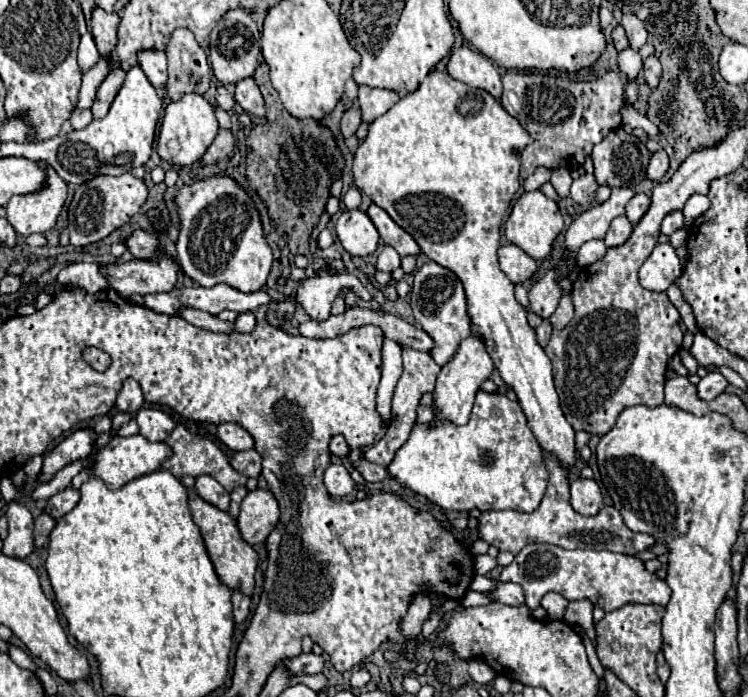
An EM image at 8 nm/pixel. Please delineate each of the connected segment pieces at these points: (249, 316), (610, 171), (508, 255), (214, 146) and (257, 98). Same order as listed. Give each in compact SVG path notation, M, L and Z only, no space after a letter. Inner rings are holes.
M244 312L244 314L240 314L240 316L236 318L236 322L232 324L232 328L234 328L236 332L252 332L252 330L254 330L254 324L256 324L254 314L252 314L252 312Z
M616 128L600 144L594 146L592 160L594 160L594 176L598 184L610 186L610 188L630 188L630 186L640 184L646 178L644 170L648 168L650 152L646 144L638 140L634 134L628 134L622 128Z
M514 244L498 248L498 262L512 284L522 284L536 272L536 262Z
M220 128L220 130L218 130L218 136L214 138L214 142L210 144L210 148L208 148L206 154L202 156L204 164L212 164L212 162L218 162L218 160L224 160L224 158L232 152L234 142L236 142L236 138L234 138L232 130Z
M244 78L236 82L236 102L244 108L244 112L264 118L264 98L254 82L254 78Z

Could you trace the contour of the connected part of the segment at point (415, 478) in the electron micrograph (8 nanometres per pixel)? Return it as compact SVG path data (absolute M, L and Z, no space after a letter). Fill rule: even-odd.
M478 392L468 424L442 424L438 420L430 424L414 426L408 440L396 450L392 462L388 464L390 478L400 486L426 496L430 502L444 510L470 512L470 510L516 510L534 512L546 492L548 474L542 464L542 446L532 434L526 414L518 402L512 402L504 394Z

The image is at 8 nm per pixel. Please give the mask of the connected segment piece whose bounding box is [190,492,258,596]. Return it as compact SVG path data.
M190 492L190 510L192 510L196 526L202 532L206 550L210 554L210 560L214 564L214 570L216 570L220 582L224 586L228 586L230 590L236 590L236 592L242 592L246 596L252 596L252 592L254 592L254 574L256 574L256 568L258 568L258 554L240 536L240 530L238 530L236 522L226 512L216 510L214 506L208 506L194 492Z

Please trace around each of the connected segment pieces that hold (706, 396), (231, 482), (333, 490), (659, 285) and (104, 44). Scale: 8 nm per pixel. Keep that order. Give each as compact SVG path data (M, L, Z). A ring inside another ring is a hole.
M708 372L700 382L698 382L698 398L700 400L714 400L718 394L724 392L728 386L726 378L720 372Z
M178 424L178 426L174 428L174 432L172 432L164 442L174 450L174 456L170 456L170 458L162 464L162 468L170 470L176 478L182 478L182 476L200 476L200 474L208 474L208 476L216 478L216 476L222 472L222 486L224 486L224 488L238 488L238 486L244 486L246 480L248 480L244 474L236 472L236 470L230 466L228 454L222 452L212 440L188 432L182 424Z
M332 464L324 474L324 486L330 496L342 498L354 490L354 480L342 464Z
M658 244L642 264L638 278L646 290L664 292L682 272L676 250L670 244Z
M96 8L92 12L92 20L90 20L90 30L94 36L94 42L98 46L98 52L102 56L108 56L114 48L116 48L116 32L118 32L118 24L120 18L118 14L108 14L100 8Z

